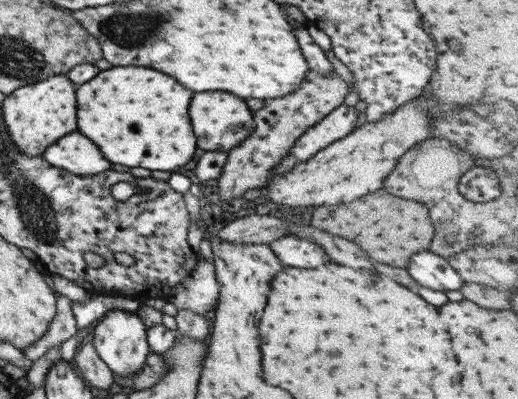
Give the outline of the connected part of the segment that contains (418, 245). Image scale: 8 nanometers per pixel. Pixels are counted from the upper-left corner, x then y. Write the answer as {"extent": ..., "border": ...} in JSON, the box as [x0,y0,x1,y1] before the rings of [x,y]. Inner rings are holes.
{"extent":[311,190,435,268],"border":[[[385,190],[367,194],[351,204],[318,206],[311,214],[313,214],[311,224],[315,228],[327,230],[329,234],[343,236],[355,242],[377,262],[389,264],[395,268],[405,268],[415,252],[427,250],[435,234],[427,208],[423,204],[413,202],[413,200],[393,198]]]}

